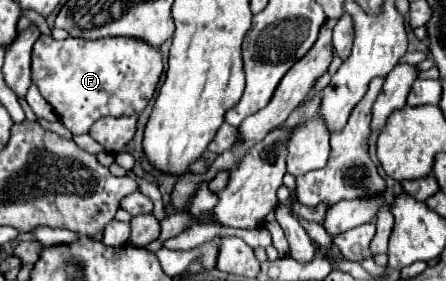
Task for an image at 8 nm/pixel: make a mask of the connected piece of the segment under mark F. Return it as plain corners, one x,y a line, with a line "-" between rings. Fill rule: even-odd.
41,35
33,45
33,63
31,63
31,79
39,87
45,101
53,107
61,123
73,133
87,133
89,127
101,117
123,117
123,115
139,115
145,105
151,101
155,93
155,85
161,77
163,61
155,47
145,41
129,39
129,37
105,37
97,41
89,39
63,39
55,41
49,35

